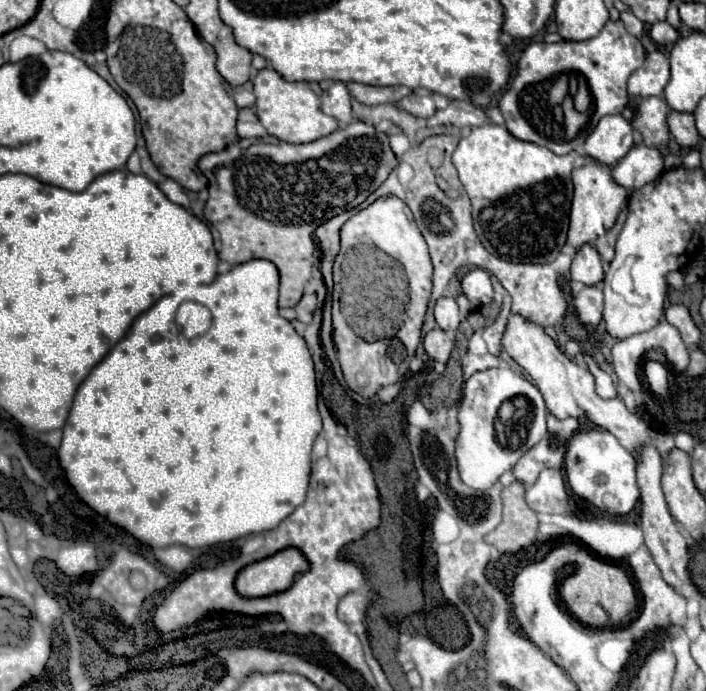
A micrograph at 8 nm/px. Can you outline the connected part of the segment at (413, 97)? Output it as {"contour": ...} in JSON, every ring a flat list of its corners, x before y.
{"contour":[[414,92,406,98,400,100,402,108,414,116,420,116,420,118,428,118,436,112,436,106,434,106,434,100,432,100,432,94,428,92]]}

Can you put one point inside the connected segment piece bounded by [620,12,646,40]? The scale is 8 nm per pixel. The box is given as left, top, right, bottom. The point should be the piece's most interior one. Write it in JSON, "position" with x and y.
{"position":[633,25]}

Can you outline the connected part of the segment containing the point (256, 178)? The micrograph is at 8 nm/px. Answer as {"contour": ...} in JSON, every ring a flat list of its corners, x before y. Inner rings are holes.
{"contour":[[354,120,342,130,336,130,320,140,308,144,254,144,238,160,214,170,214,178,208,186,208,200,204,206,204,218,220,232,222,250,220,260,230,264,242,264,252,258,264,258,276,264,280,272,280,298,278,306,296,306,302,298,304,284,312,278,314,242,312,232,318,224,362,204,394,170,398,164,388,136,378,132,372,124]]}

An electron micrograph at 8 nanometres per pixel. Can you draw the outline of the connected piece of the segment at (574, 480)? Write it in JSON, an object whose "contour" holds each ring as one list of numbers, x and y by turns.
{"contour":[[606,430,576,432,568,444,564,466,566,466,566,480,572,486,572,490,608,514,624,516,638,502,640,492,636,486,634,456]]}

